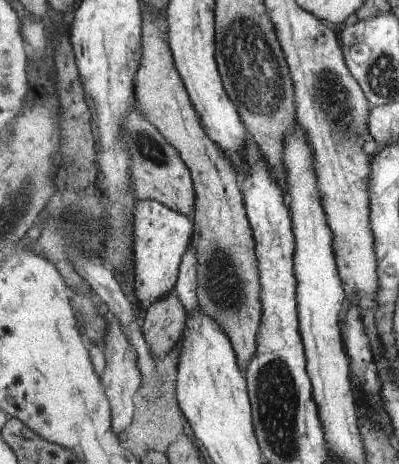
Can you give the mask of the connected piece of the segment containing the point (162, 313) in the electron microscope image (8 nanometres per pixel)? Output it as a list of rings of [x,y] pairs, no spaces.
[[[175,292],[146,310],[142,328],[155,360],[166,358],[180,344],[187,317],[188,310]]]

